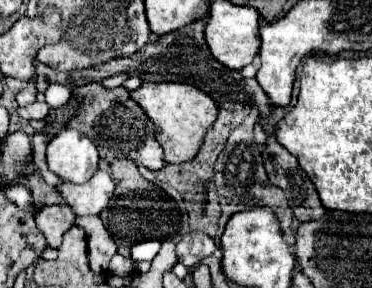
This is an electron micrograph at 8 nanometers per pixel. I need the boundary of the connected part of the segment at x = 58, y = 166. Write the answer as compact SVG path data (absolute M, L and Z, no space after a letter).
M62 130L46 148L48 168L60 178L82 184L98 170L98 150L90 138L76 130Z

